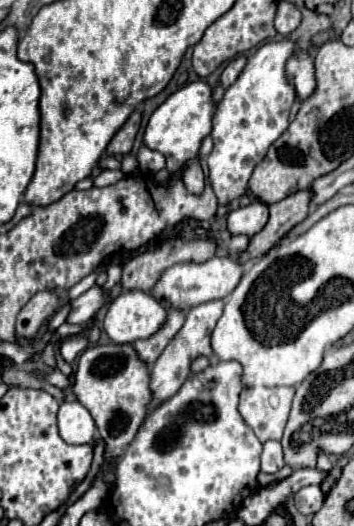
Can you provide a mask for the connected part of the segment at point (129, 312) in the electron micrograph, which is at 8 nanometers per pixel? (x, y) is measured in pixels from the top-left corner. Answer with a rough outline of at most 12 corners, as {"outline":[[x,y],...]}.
{"outline":[[147,292],[111,300],[103,328],[115,344],[153,336],[165,308]]}

